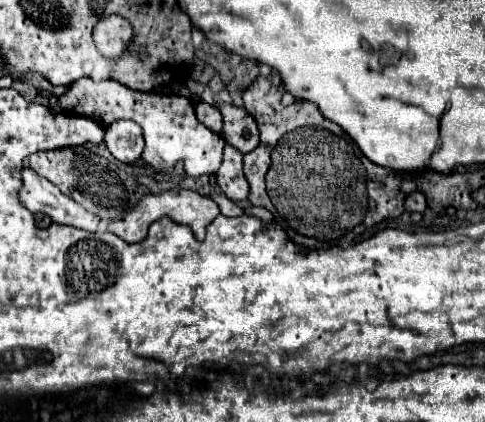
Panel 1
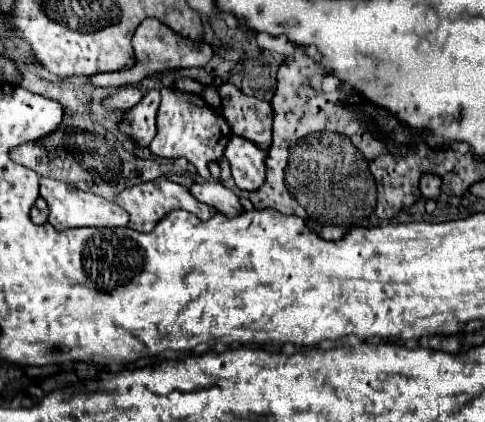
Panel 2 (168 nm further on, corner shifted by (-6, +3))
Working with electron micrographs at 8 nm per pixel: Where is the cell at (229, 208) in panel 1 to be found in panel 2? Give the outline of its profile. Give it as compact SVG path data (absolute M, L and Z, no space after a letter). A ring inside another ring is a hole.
M221 182L195 184L195 186L191 186L191 194L199 202L215 208L217 212L221 212L225 216L237 216L237 214L243 212L243 208L239 204L239 198L229 188L225 188Z

